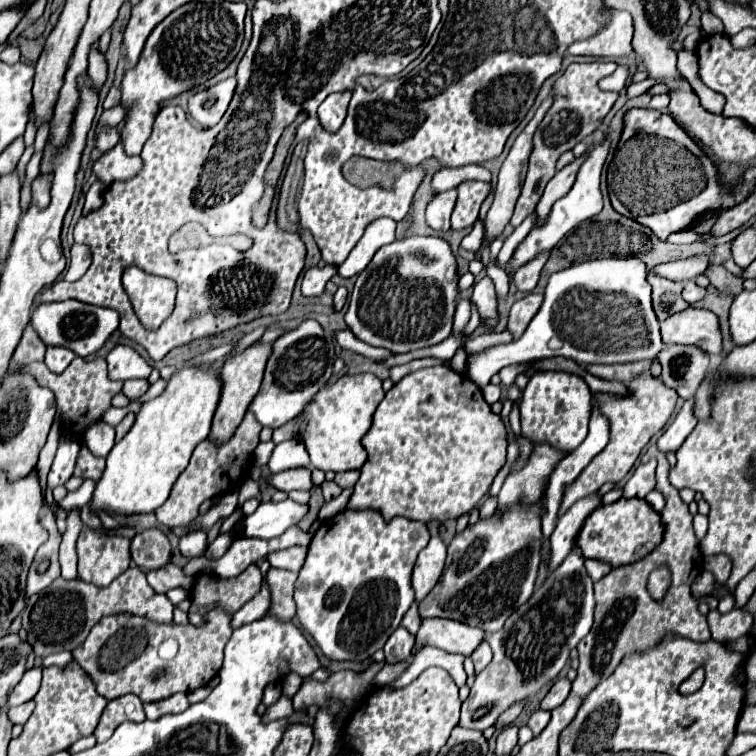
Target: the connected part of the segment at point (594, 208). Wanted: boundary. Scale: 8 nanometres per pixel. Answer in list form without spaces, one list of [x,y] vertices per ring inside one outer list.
[[[604,133],[604,139],[602,143],[598,143],[590,153],[588,153],[588,159],[580,165],[580,171],[576,175],[576,181],[572,185],[572,189],[568,191],[568,195],[564,195],[562,199],[558,199],[550,211],[550,217],[548,221],[542,225],[542,227],[534,227],[528,237],[518,245],[518,249],[514,251],[514,257],[510,261],[510,265],[514,269],[522,267],[524,263],[528,263],[528,259],[532,259],[532,255],[540,253],[540,251],[550,251],[570,229],[574,229],[576,225],[580,225],[582,221],[594,217],[596,213],[602,211],[602,193],[600,193],[600,173],[602,173],[602,167],[604,167],[604,161],[606,161],[606,155],[608,155],[608,147],[610,147],[610,139],[608,139],[608,133]]]

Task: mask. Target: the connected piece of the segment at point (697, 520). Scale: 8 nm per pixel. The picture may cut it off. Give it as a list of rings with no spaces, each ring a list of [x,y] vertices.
[[[697,513],[694,516],[693,528],[697,539],[701,541],[708,529],[708,517]]]

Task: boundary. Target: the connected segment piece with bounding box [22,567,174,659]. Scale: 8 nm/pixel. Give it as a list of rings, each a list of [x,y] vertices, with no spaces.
[[[130,567],[108,587],[96,587],[92,583],[84,583],[82,579],[66,581],[58,577],[52,587],[46,587],[26,601],[26,609],[22,611],[22,627],[28,633],[28,643],[34,647],[36,657],[44,659],[50,653],[74,651],[80,647],[80,643],[84,643],[88,637],[88,631],[106,615],[134,613],[168,623],[172,621],[172,611],[174,605],[168,601],[168,597],[156,593],[138,567]]]

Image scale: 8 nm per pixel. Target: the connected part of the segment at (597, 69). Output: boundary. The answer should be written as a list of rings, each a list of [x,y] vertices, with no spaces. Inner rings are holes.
[[[586,63],[586,65],[570,65],[562,77],[554,83],[554,105],[550,107],[548,115],[542,119],[536,135],[534,135],[534,149],[530,155],[530,167],[526,181],[522,185],[522,193],[518,197],[514,215],[510,219],[512,227],[518,227],[536,207],[540,195],[544,193],[546,183],[556,173],[556,161],[562,153],[574,149],[576,143],[580,143],[584,137],[594,133],[606,113],[612,109],[612,105],[618,99],[618,93],[604,93],[598,89],[598,81],[610,73],[614,73],[616,63]]]

